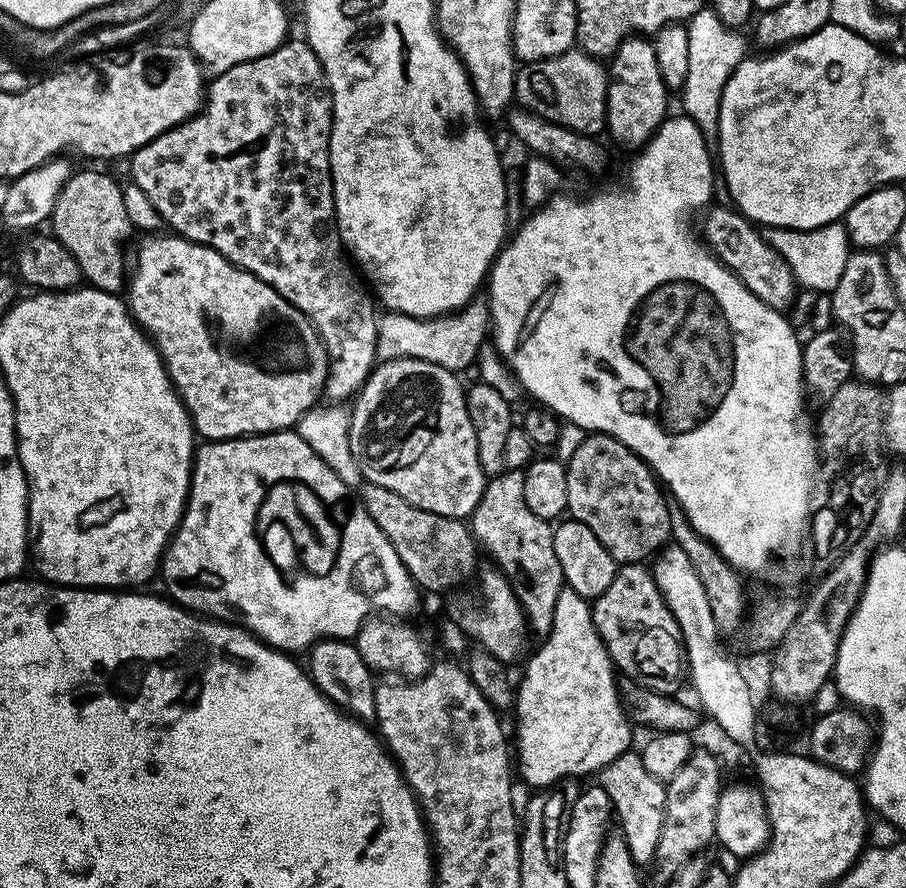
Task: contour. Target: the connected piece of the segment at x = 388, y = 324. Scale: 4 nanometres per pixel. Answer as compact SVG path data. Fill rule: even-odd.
M477 294L455 314L421 318L401 312L385 311L376 325L376 358L386 360L421 360L442 366L460 374L463 368L470 369L477 363L484 335L490 332L490 304L483 295Z

